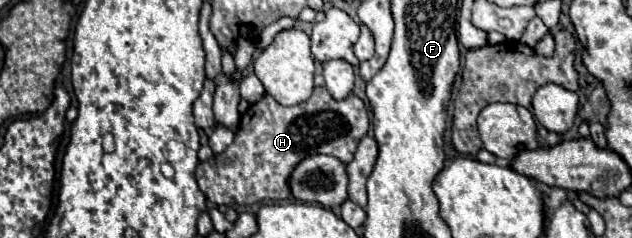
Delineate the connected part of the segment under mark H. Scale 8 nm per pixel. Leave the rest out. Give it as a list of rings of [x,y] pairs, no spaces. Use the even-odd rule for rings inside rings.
[[[319,86],[307,102],[289,108],[281,106],[273,96],[263,96],[241,116],[233,144],[215,158],[197,164],[197,184],[207,200],[217,206],[249,206],[265,200],[287,200],[291,196],[291,170],[295,170],[303,158],[331,154],[343,164],[349,164],[367,130],[367,108],[355,94],[337,102],[325,86]]]

